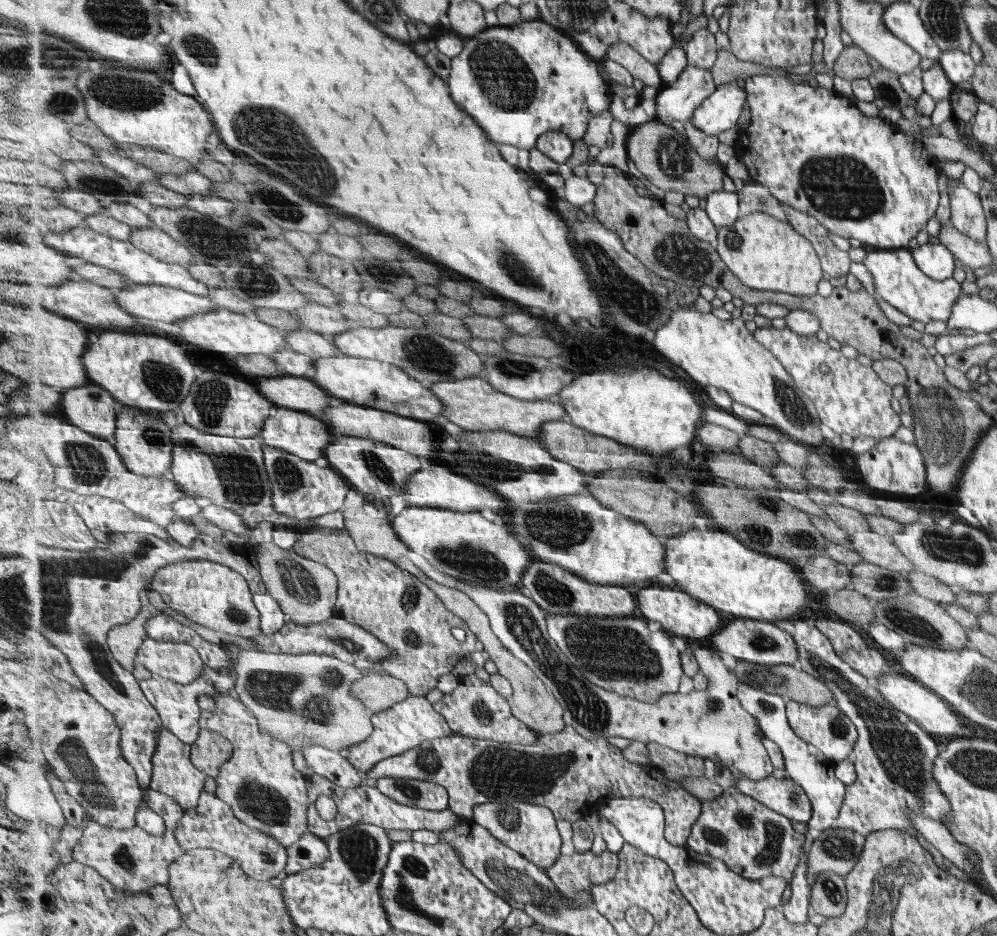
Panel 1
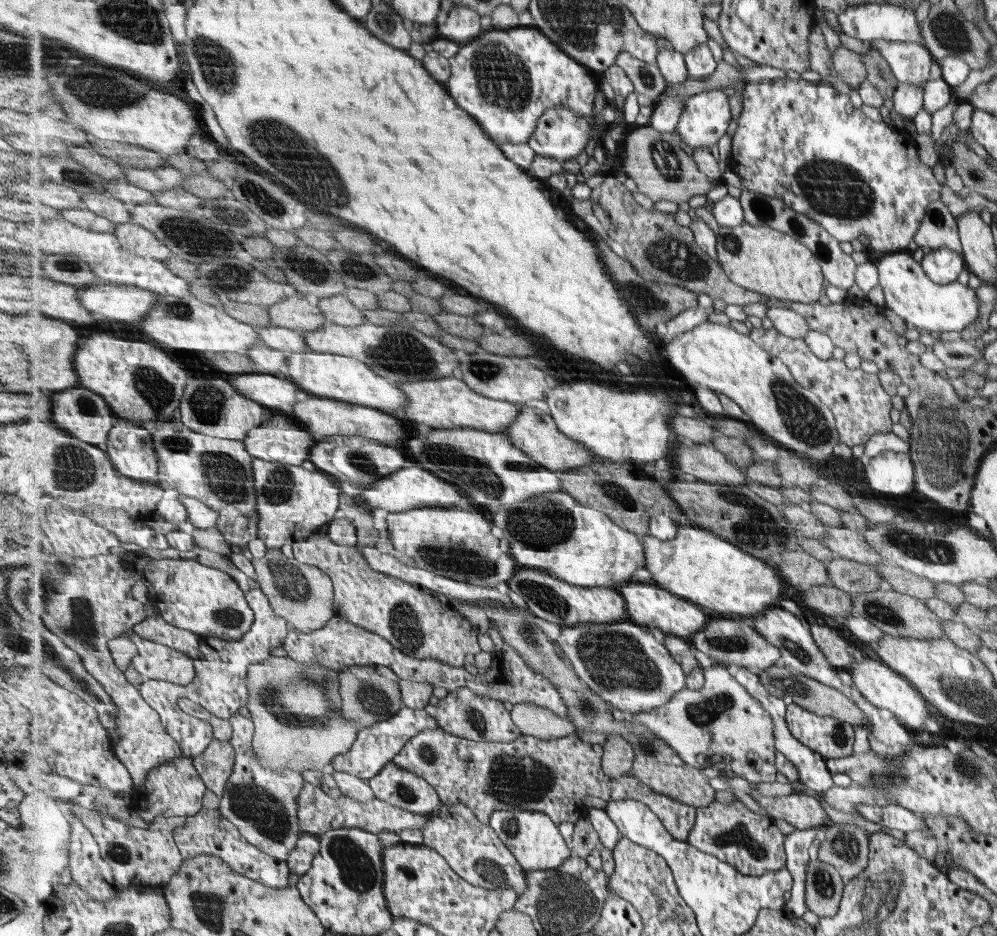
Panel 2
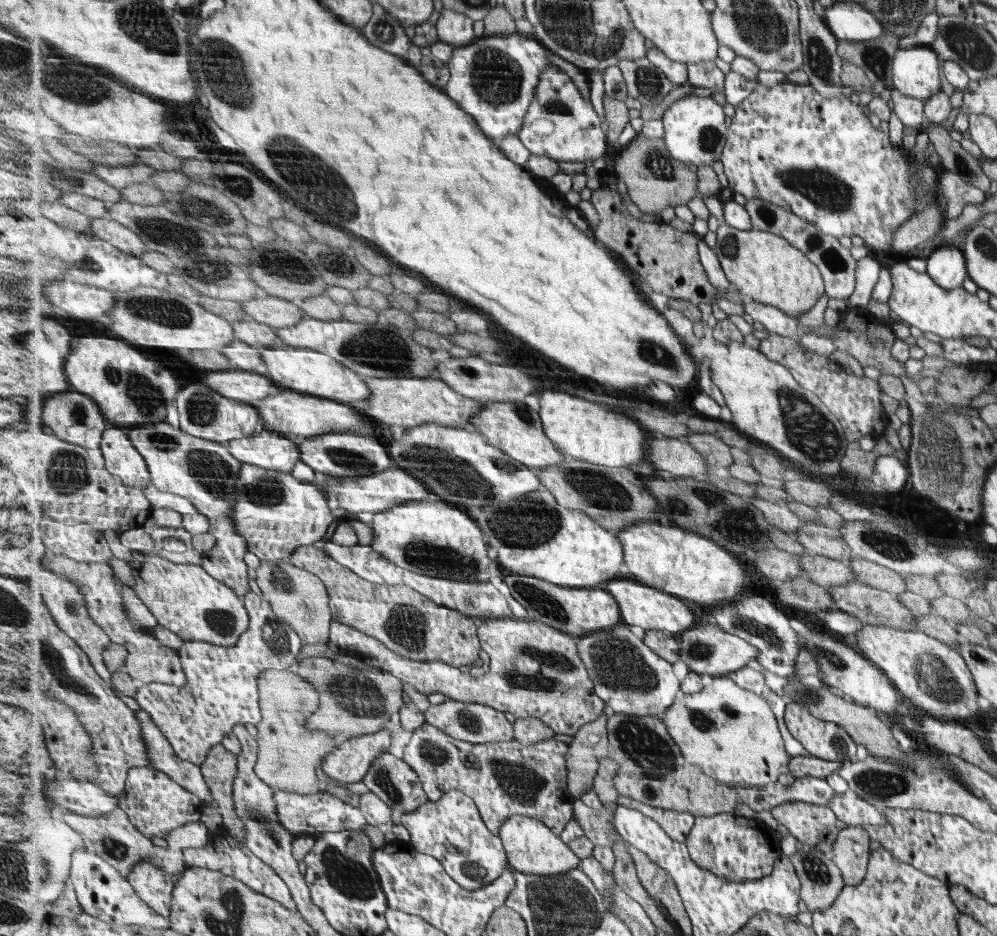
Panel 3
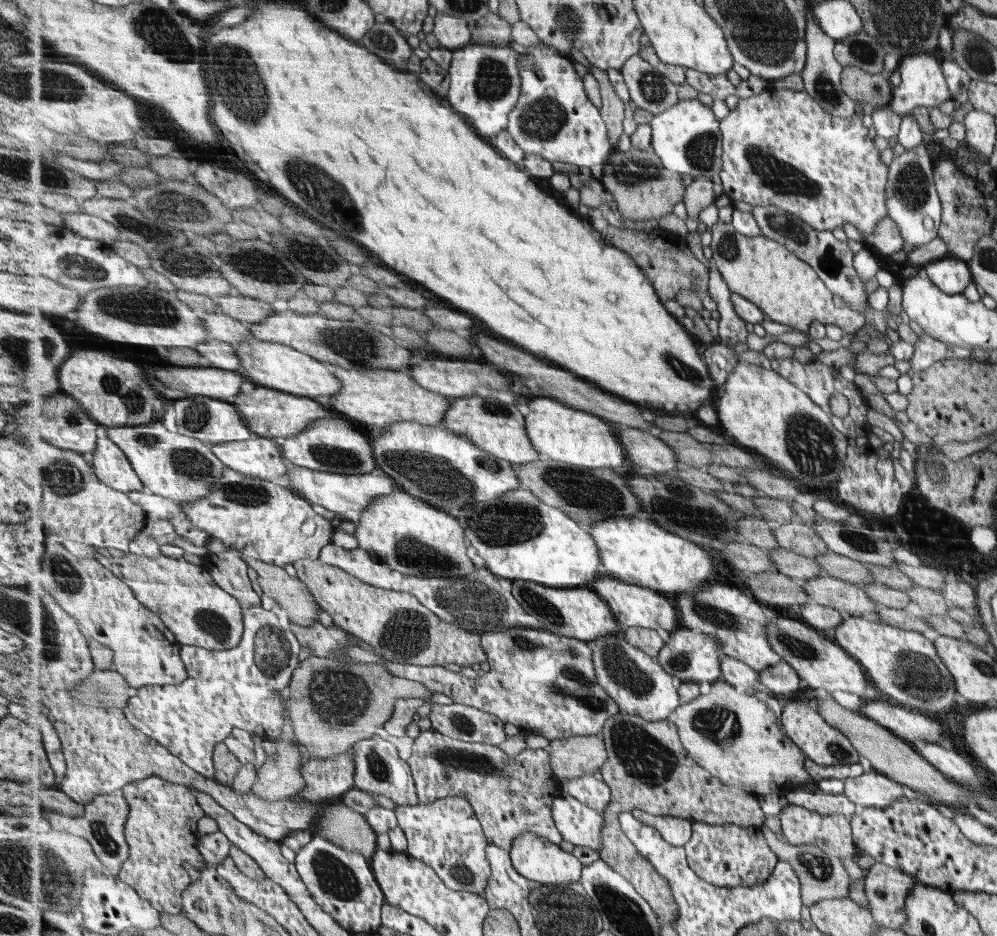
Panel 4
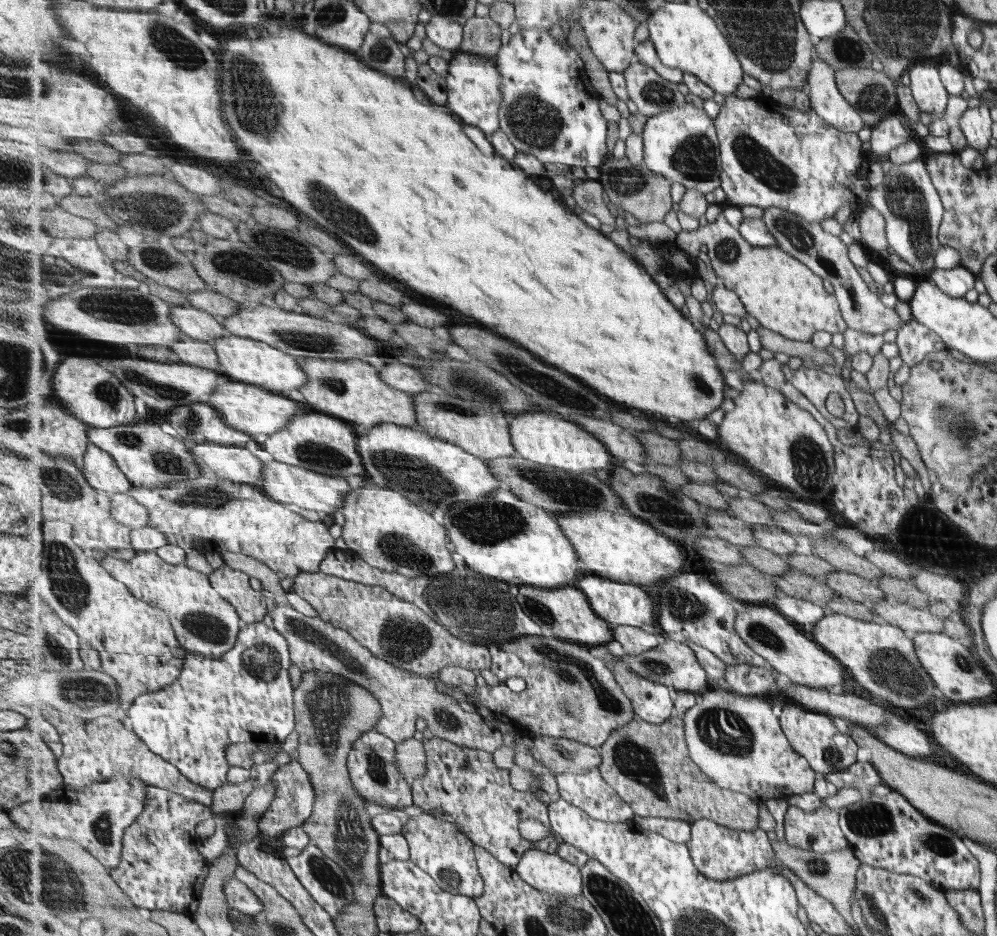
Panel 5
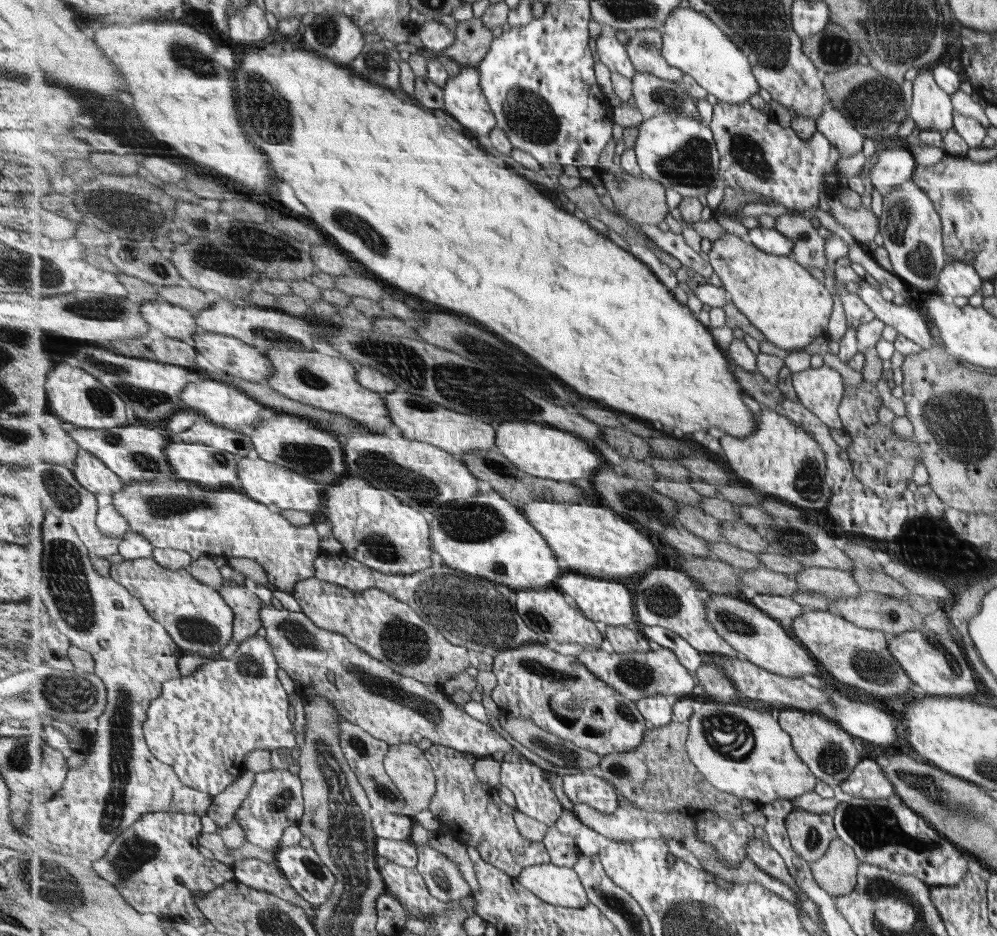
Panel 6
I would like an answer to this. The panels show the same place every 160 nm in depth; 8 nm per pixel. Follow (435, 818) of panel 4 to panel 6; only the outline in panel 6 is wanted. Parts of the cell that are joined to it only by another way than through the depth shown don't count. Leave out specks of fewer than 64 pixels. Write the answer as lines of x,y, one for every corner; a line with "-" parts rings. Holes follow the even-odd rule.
429,844
416,845
417,867
428,884
432,895
443,902
458,901
472,896
472,886
459,865
444,852

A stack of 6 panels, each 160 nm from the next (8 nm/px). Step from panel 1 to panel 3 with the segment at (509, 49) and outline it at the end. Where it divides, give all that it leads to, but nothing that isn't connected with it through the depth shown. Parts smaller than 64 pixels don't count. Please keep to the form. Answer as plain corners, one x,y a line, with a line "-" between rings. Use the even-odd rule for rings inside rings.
521,33
492,37
482,36
470,45
455,46
453,56
448,62
450,82
447,84
445,92
459,104
462,110
475,118
482,132
490,139
498,142
511,134
518,135
525,125
529,106
535,99
535,88
539,87
544,70
548,66
552,66
551,60
547,58
549,53
550,50
533,34
525,36

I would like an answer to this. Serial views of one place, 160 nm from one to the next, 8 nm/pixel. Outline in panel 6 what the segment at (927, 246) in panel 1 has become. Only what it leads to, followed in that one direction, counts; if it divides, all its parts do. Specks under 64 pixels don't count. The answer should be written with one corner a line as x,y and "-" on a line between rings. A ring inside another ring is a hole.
957,261
946,264
940,271
936,282
936,294
943,296
973,296
981,286
981,276
974,267

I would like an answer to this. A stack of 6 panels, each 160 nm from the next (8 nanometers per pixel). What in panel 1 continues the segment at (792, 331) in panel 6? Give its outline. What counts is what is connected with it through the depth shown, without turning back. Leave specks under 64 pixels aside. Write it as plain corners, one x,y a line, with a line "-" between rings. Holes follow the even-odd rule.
756,212
742,216
733,224
718,230
717,249
727,266
741,279
743,284
755,290
775,291
799,296
819,294
818,286
823,280
822,259
811,240
799,234
791,224
775,218
775,215

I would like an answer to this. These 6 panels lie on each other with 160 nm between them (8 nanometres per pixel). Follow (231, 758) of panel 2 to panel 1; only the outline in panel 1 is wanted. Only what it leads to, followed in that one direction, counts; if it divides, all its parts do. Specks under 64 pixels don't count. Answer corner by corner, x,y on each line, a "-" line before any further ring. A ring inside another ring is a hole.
200,730
199,740
192,744
192,758
195,766
215,780
221,765
233,756
233,743
221,733
211,730

